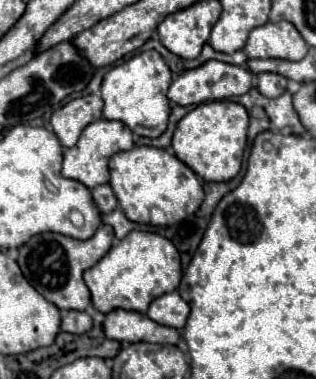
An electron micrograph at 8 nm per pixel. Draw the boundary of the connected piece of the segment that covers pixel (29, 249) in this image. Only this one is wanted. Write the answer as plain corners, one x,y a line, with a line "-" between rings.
101,226
93,238
89,240
73,240
63,234
45,232
39,236
33,236
29,242
25,242
19,248
17,264
27,278
27,282
49,302
53,302
57,308
65,310
85,310
91,304
89,288
83,282
83,272
97,264
111,248
113,244
113,228

